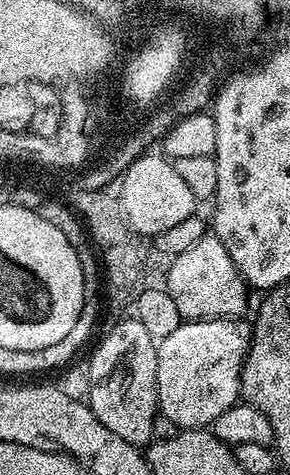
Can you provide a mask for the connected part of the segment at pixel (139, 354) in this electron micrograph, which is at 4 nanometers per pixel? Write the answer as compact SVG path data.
M136 317L122 318L96 347L89 363L89 397L87 404L95 416L118 437L138 447L148 446L154 438L157 408L158 355L155 339Z

